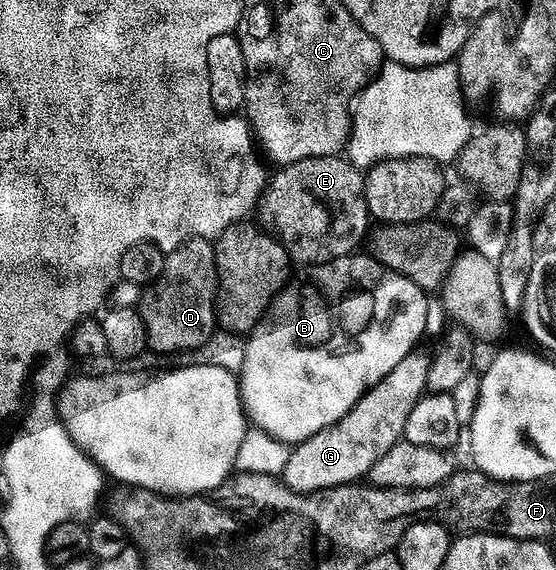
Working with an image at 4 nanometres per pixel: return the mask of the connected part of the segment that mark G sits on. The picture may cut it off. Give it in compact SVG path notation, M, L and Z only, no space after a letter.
M411 351L395 368L385 373L377 385L367 388L353 409L345 413L345 417L321 429L321 433L313 433L313 437L294 444L289 461L285 461L285 469L281 473L283 486L296 495L312 495L315 491L362 480L362 475L363 478L370 476L377 460L404 438L406 417L415 402L427 391L429 359L421 351Z

